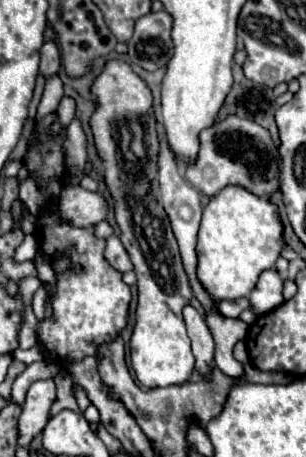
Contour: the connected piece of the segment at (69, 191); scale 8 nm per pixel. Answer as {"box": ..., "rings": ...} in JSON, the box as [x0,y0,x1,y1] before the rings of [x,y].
{"box":[59,186,107,226],"rings":[[[69,186],[61,190],[59,214],[73,226],[95,226],[107,216],[107,200],[99,192]]]}

